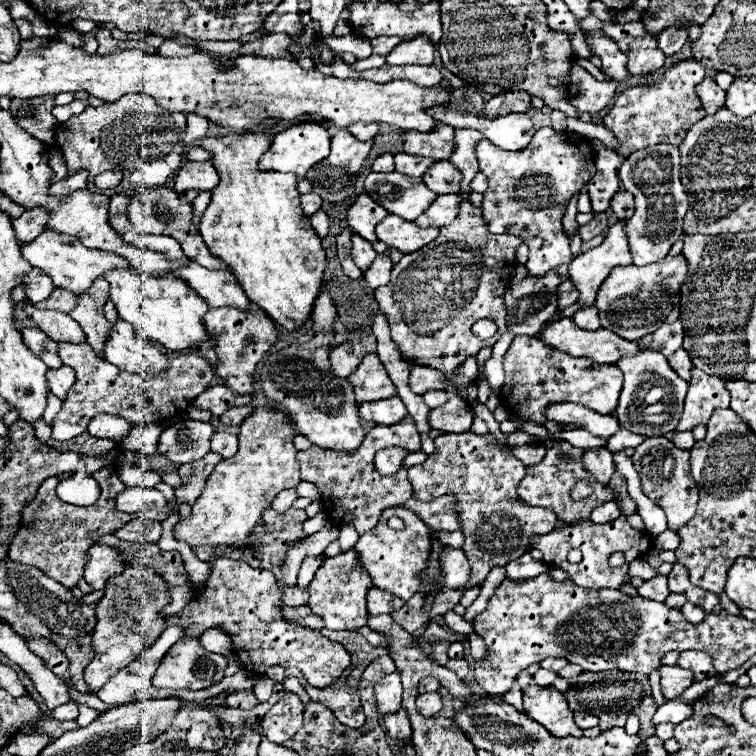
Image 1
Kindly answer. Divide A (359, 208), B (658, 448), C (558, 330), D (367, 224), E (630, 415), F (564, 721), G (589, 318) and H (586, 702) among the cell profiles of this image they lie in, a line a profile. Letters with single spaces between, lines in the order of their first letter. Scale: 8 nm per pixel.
A D
B
C
E
F
G
H

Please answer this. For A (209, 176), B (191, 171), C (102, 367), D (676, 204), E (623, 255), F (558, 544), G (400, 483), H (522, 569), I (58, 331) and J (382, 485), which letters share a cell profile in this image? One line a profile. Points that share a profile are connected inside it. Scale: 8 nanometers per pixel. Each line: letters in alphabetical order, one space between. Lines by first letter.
A B
C
D
E
F
G J
H
I

